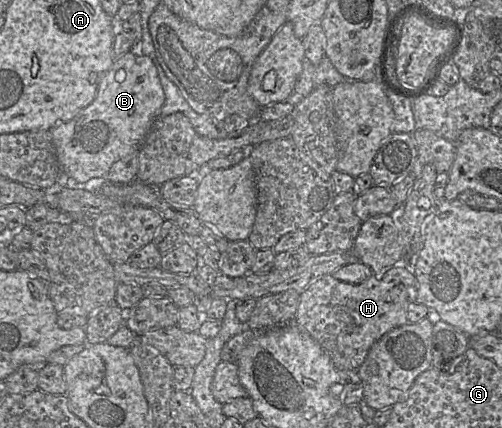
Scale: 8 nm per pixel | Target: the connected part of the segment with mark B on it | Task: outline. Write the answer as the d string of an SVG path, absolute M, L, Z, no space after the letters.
M129 51L115 59L100 80L94 100L72 119L50 130L61 169L75 184L84 184L92 178L105 178L116 161L139 151L152 125L160 117L164 100L164 90L150 57Z

